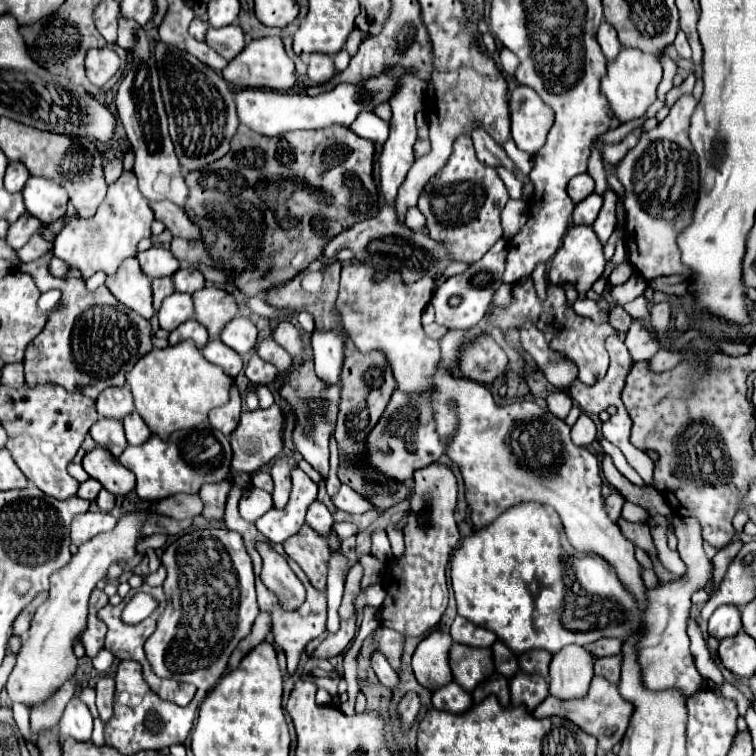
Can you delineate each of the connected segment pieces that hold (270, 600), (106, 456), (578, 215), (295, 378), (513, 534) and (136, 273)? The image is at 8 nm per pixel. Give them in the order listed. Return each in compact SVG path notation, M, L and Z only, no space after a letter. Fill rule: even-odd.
M288 559L288 565L292 567L292 571L296 573L296 577L304 583L306 587L306 601L294 609L294 611L286 611L280 607L276 595L260 581L256 579L256 595L258 595L258 605L262 611L268 611L272 615L272 635L274 635L274 643L278 647L284 649L286 657L288 657L288 673L294 673L296 671L296 665L298 665L298 659L300 659L300 653L302 649L308 645L310 639L318 637L324 629L326 629L326 591L318 591L312 587L310 579L304 575L304 571L298 567L296 561L290 561Z
M94 447L90 453L86 453L82 465L86 473L100 481L100 485L112 495L128 495L136 485L134 473L118 463L118 459L104 447Z
M590 195L586 197L582 203L578 203L574 207L574 225L592 225L594 219L598 217L600 213L600 207L602 207L602 197L600 195Z
M306 361L298 369L290 371L286 383L280 389L280 395L292 405L292 409L298 417L298 423L296 423L296 429L292 435L296 449L322 477L328 477L328 439L336 427L340 385L320 383L320 379L314 375L314 363Z
M520 503L520 505L514 505L510 507L510 511L502 513L494 523L490 523L490 527L482 529L482 531L476 531L472 533L470 537L466 537L460 545L460 549L454 551L452 555L452 567L450 567L450 577L452 577L452 587L454 587L454 595L456 595L456 603L458 603L458 615L470 619L472 623L480 625L480 627L486 627L490 631L494 631L498 635L498 639L502 643L506 643L506 647L510 647L516 655L524 653L524 651L530 651L530 649L546 649L550 653L558 653L562 647L574 643L574 645L588 645L588 643L594 643L598 641L598 637L618 637L618 639L626 639L630 633L636 633L640 629L646 629L646 633L642 635L642 641L638 643L638 661L642 665L642 677L644 677L644 685L648 689L670 689L670 687L676 687L680 689L686 697L694 695L700 685L702 685L702 675L698 673L696 665L694 665L694 657L690 653L690 639L688 639L688 633L686 633L686 619L690 615L690 597L694 591L698 589L704 589L710 581L712 581L712 571L714 571L714 563L706 557L704 553L704 547L702 547L702 529L700 529L700 523L696 517L678 517L674 515L672 517L672 529L674 529L674 535L678 540L677 551L680 558L686 564L686 573L684 577L680 577L678 581L670 581L670 583L664 583L664 585L658 585L656 589L648 591L648 607L646 611L640 611L638 609L638 603L636 599L630 595L630 591L626 591L626 587L620 583L620 579L616 577L614 569L598 555L578 555L570 545L564 545L562 543L562 523L558 519L558 513L550 507L550 505L538 505L538 503Z
M136 257L124 259L118 271L106 279L106 287L122 305L136 311L144 319L154 315L150 279L142 273Z

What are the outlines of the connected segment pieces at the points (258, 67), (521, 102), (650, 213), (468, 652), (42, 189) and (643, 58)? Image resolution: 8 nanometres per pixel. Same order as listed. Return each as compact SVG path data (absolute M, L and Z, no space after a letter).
M262 37L250 41L244 51L234 57L222 71L224 79L236 87L248 89L276 89L276 91L288 91L296 85L296 73L294 73L294 63L284 51L284 43L280 37Z
M518 85L510 95L510 115L512 115L512 139L518 149L534 155L554 123L554 111L540 99L540 95Z
M692 95L680 97L668 117L652 131L642 133L636 147L616 167L616 177L624 185L628 261L648 281L662 275L688 273L688 267L680 261L676 237L692 223L700 189L698 157L688 139L694 109L696 99Z
M454 643L450 649L450 667L454 681L466 691L474 691L480 681L488 679L494 673L490 649L466 647L460 643Z
M30 177L26 181L26 187L22 189L26 211L40 219L44 225L50 225L64 217L68 195L62 191L62 187L50 179L42 177Z
M622 47L616 61L608 63L608 71L606 71L606 77L602 79L600 91L608 99L608 105L614 117L626 123L626 121L642 117L646 109L656 101L656 89L660 79L662 79L662 65L654 55L646 55L638 49Z

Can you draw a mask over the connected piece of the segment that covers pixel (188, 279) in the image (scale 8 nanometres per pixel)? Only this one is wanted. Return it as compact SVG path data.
M182 267L182 269L178 269L178 271L172 275L172 279L174 279L176 291L180 291L180 293L190 293L190 295L196 293L198 289L202 289L204 283L206 283L204 275L202 275L196 267Z

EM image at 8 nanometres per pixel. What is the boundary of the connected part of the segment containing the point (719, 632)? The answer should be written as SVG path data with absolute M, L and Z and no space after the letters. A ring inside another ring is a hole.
M718 607L710 621L708 621L708 635L716 637L716 639L724 639L724 637L732 637L742 629L742 621L740 621L740 609L738 607Z

